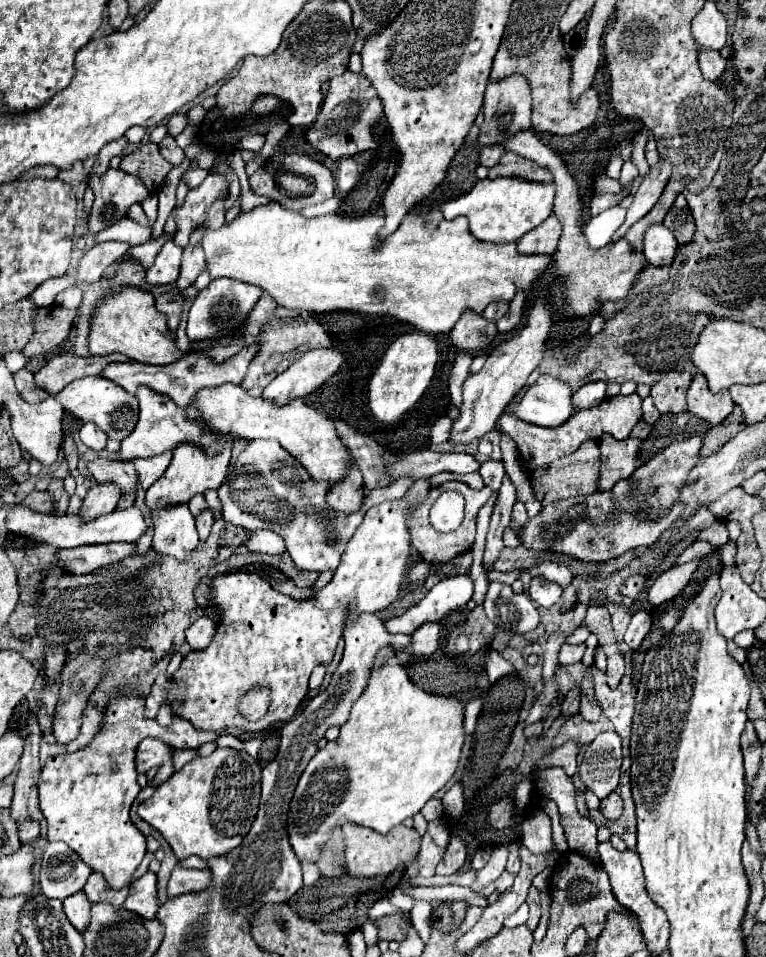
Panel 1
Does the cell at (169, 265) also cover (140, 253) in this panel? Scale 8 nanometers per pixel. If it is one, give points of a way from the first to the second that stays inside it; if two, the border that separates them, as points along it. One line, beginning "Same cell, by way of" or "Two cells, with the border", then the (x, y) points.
Two cells, with the border (147, 269), (153, 265), (159, 250), (161, 250), (162, 245), (168, 239)

